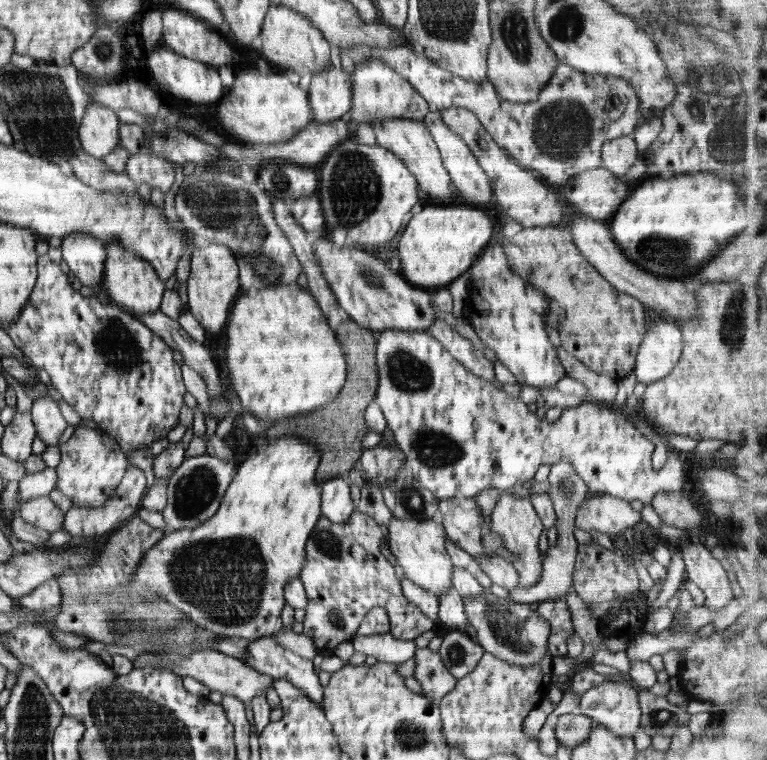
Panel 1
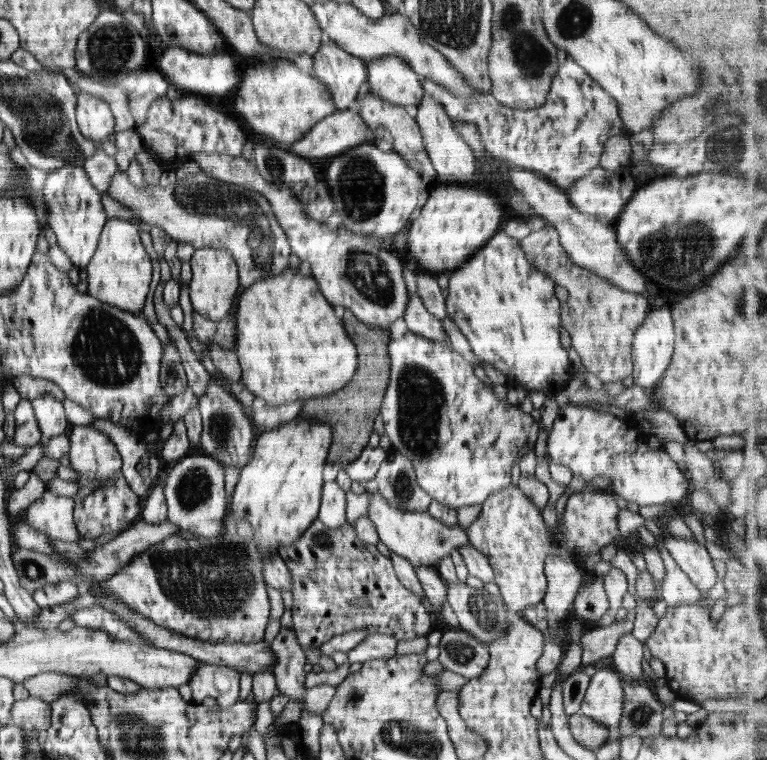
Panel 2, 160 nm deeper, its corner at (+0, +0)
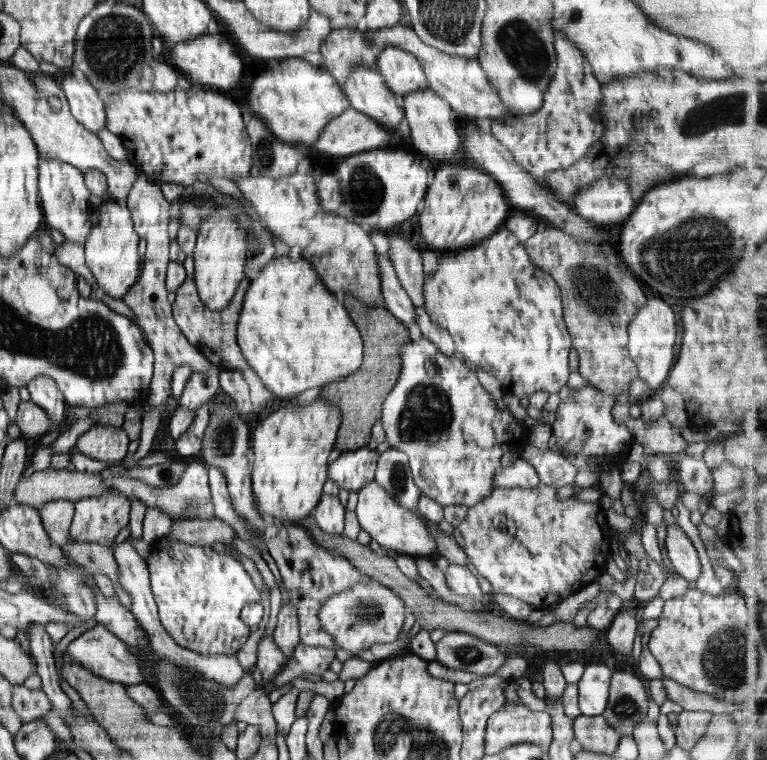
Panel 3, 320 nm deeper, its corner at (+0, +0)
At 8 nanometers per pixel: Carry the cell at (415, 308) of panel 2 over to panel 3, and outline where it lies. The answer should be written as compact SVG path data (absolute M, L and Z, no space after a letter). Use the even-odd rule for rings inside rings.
M376 253L377 264L379 264L379 279L381 282L381 296L383 296L384 306L400 321L403 322L412 332L415 321L415 306L412 299L405 293L397 279L393 269L393 262Z

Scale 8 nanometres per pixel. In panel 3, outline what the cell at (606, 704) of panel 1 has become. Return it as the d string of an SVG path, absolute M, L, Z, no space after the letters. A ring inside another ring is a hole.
M586 665L577 682L578 704L582 715L602 715L608 704L612 670L606 665Z

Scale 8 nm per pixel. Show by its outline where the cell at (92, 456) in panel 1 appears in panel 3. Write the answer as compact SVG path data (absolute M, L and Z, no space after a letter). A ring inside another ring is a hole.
M95 425L78 438L75 447L81 454L112 465L127 456L129 441L122 427Z

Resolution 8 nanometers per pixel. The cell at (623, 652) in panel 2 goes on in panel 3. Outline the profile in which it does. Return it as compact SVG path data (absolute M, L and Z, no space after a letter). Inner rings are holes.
M623 607L617 611L611 625L605 630L610 648L623 655L630 654L637 633L637 623L635 607Z

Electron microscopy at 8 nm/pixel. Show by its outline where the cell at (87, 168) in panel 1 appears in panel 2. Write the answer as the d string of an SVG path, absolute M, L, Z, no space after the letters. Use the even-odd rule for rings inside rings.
M202 170L190 174L187 178L176 180L174 184L162 186L134 186L128 181L126 171L117 171L111 180L107 192L114 200L122 203L126 208L136 212L142 221L149 225L160 227L170 235L170 238L178 243L190 243L196 250L198 248L212 247L217 249L228 249L236 261L239 272L239 285L244 288L259 280L283 274L288 270L288 258L291 248L283 228L275 219L268 199L254 190L239 184L209 177Z

